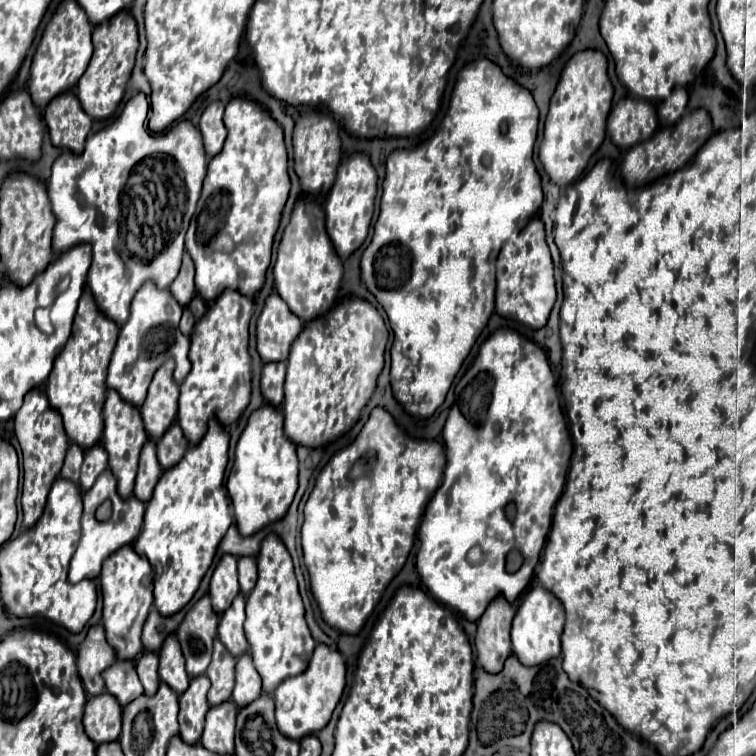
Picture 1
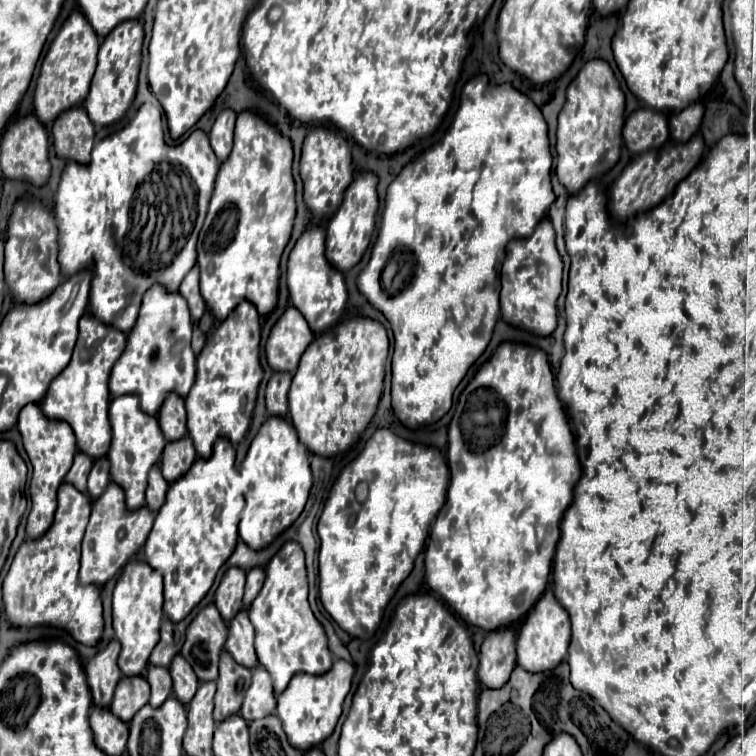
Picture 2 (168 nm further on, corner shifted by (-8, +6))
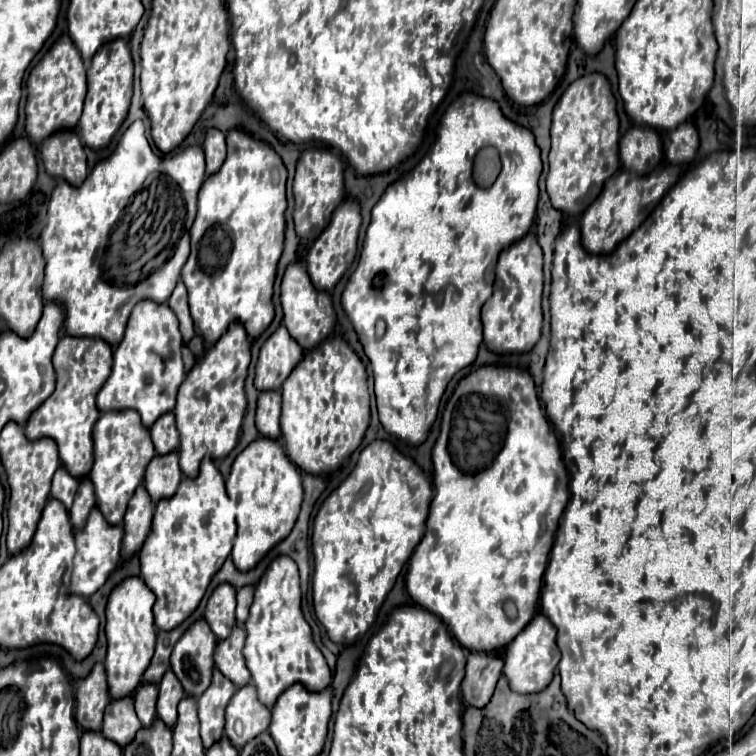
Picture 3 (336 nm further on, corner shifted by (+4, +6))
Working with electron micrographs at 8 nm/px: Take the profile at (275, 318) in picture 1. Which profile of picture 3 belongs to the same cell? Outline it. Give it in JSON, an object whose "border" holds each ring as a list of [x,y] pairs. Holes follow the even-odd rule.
{"border":[[[280,326],[262,346],[260,358],[256,364],[254,386],[260,392],[280,390],[282,382],[290,376],[296,364],[302,360],[302,348],[290,338],[288,330]]]}

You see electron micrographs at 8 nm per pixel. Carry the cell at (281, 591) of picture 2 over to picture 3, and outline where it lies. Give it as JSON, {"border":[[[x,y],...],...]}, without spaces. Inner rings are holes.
{"border":[[[278,556],[256,584],[250,618],[244,624],[248,634],[244,646],[246,666],[258,690],[258,700],[266,708],[272,708],[278,696],[292,684],[302,684],[308,692],[324,692],[332,680],[332,672],[312,640],[312,630],[302,616],[300,604],[298,566],[290,556]]]}

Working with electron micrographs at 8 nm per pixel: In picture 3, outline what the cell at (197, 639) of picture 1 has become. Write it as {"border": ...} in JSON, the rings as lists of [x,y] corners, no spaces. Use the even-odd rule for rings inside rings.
{"border":[[[198,620],[174,646],[170,668],[180,680],[186,696],[200,698],[200,694],[210,686],[216,642],[218,640],[206,620]]]}

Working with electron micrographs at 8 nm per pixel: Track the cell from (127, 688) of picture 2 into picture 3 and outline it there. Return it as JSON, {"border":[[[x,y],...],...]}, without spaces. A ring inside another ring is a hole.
{"border":[[[130,696],[120,700],[110,700],[104,712],[104,724],[102,724],[102,736],[116,742],[120,748],[128,746],[132,738],[136,736],[136,730],[140,730],[140,720],[134,712],[134,700]]]}

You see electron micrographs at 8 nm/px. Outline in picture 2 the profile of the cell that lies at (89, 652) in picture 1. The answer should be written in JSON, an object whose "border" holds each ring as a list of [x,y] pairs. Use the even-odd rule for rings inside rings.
{"border":[[[110,640],[104,650],[100,650],[94,658],[90,658],[84,666],[88,676],[88,686],[96,706],[110,706],[118,680],[122,678],[122,670],[116,660],[120,654],[120,642]]]}

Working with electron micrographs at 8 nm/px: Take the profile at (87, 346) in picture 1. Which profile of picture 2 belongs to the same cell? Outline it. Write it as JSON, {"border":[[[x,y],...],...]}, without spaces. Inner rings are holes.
{"border":[[[86,312],[80,318],[80,334],[74,346],[74,354],[70,364],[52,380],[46,398],[42,402],[42,410],[48,418],[66,420],[74,434],[78,450],[88,454],[90,458],[102,458],[108,454],[110,446],[110,422],[108,422],[108,406],[110,406],[110,390],[108,376],[114,362],[120,358],[126,346],[126,334],[116,330],[114,326],[102,324],[96,316]]]}

